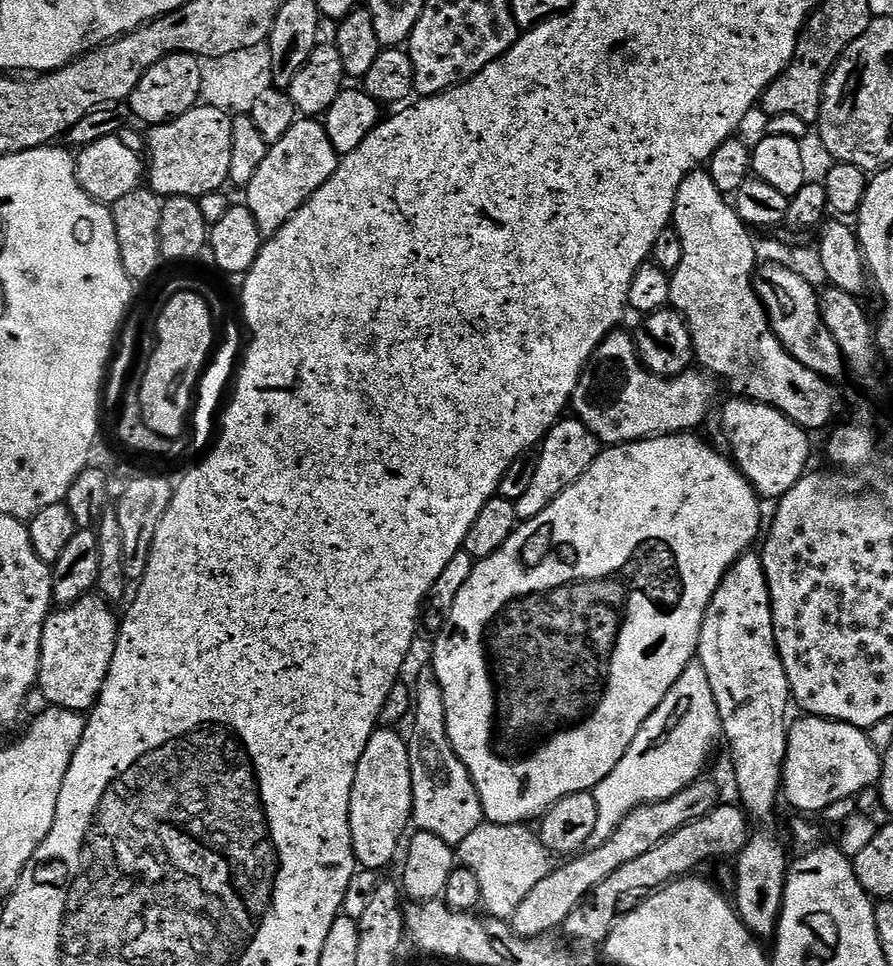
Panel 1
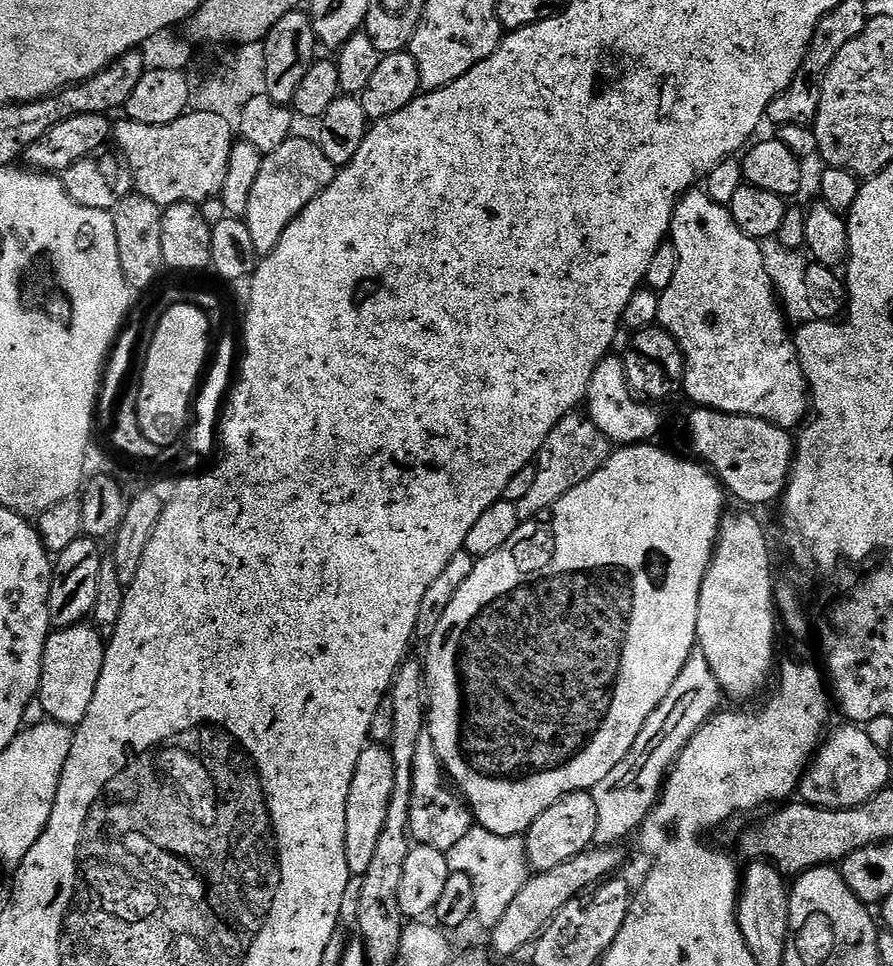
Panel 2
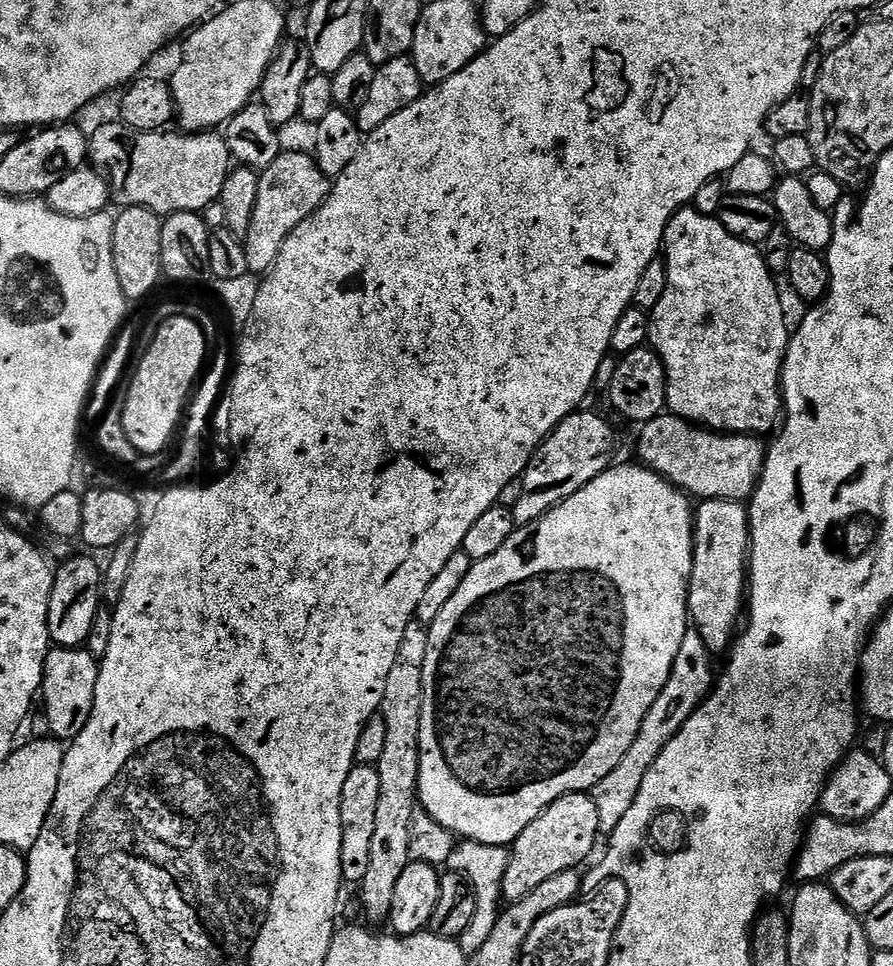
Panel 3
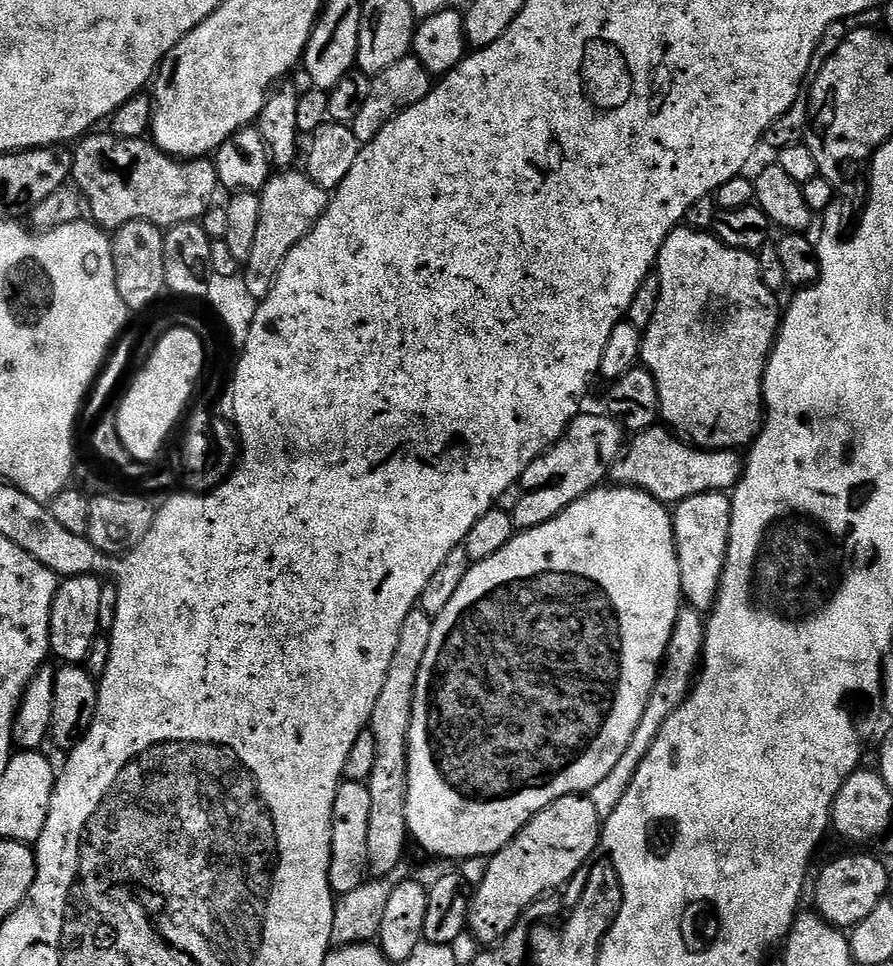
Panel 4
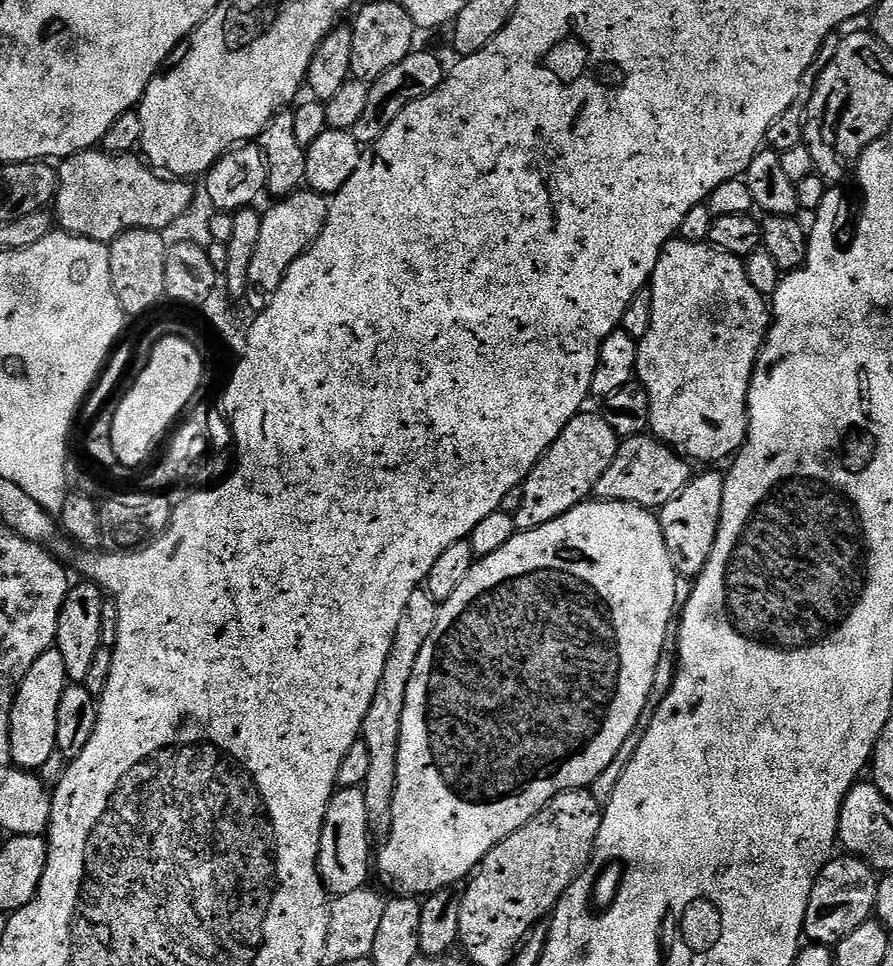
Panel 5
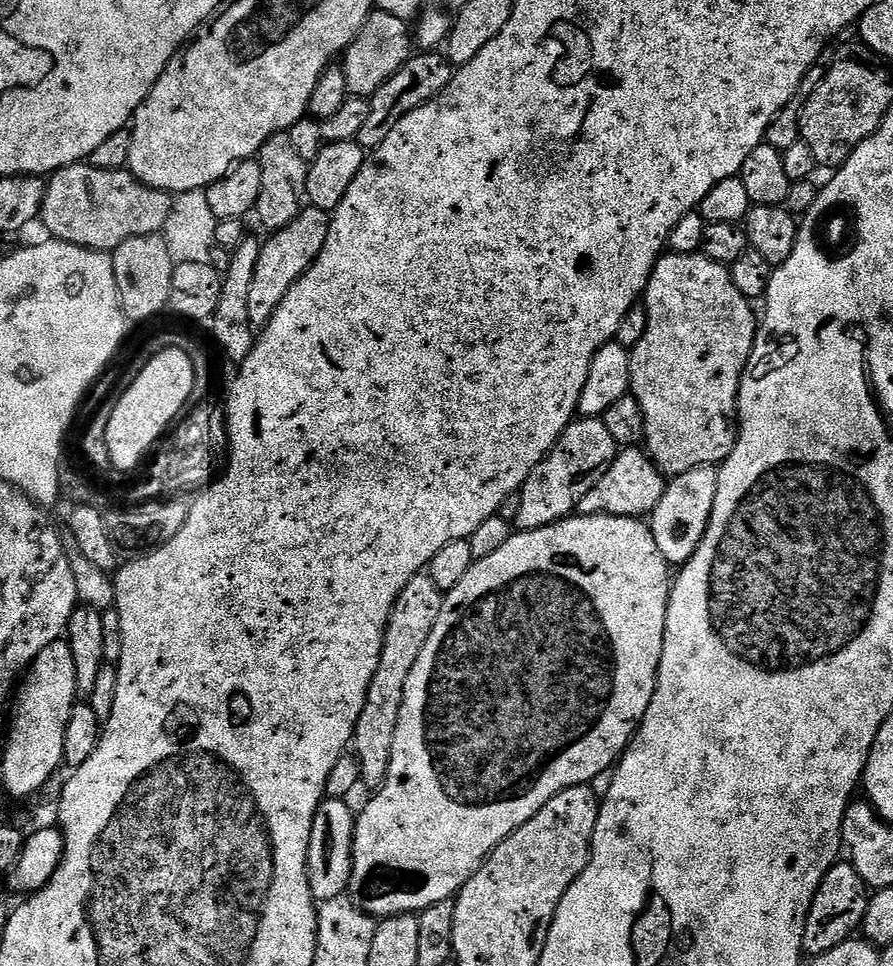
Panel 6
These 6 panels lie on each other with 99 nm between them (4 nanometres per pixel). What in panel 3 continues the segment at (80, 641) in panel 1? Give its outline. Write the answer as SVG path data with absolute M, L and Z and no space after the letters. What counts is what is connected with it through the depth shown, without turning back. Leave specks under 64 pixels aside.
M53 647L44 663L44 687L42 689L42 704L44 700L44 716L48 719L48 728L53 737L61 742L71 742L86 730L86 722L90 722L90 710L94 710L94 690L98 687L100 660L83 648Z

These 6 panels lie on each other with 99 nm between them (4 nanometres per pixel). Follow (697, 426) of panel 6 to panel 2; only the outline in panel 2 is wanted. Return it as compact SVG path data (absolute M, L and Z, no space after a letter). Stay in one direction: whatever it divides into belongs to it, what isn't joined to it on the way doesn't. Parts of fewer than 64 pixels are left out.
M689 190L676 201L676 209L672 215L670 239L674 250L678 250L678 271L675 272L674 279L670 281L670 286L666 286L666 290L659 293L660 319L658 324L659 327L664 328L674 337L676 345L680 348L680 354L684 357L682 392L685 392L693 400L691 403L697 408L711 408L713 412L753 416L754 418L762 418L771 424L779 424L780 427L789 430L799 429L805 423L806 417L810 412L808 380L804 376L804 371L800 365L793 337L790 335L790 332L788 336L788 328L784 325L784 322L786 323L786 316L778 303L777 291L769 275L766 274L759 243L746 238L746 234L742 234L742 230L738 230L738 226L728 212L727 207L714 202L714 198L710 198L707 192L703 190Z

